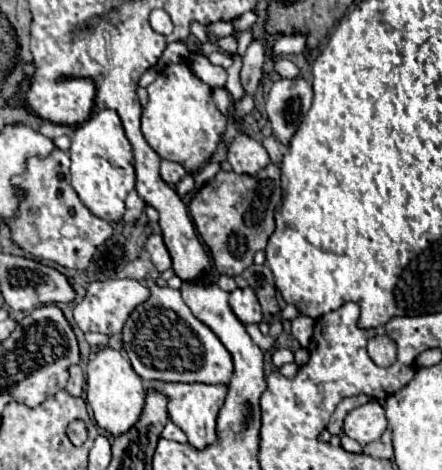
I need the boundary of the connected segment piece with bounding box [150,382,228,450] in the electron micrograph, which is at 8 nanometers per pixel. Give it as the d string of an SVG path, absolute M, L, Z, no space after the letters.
M150 382L152 392L162 392L168 398L168 418L188 436L188 444L196 450L204 450L206 446L216 442L216 416L220 406L224 404L228 388L222 384L182 384L182 382Z

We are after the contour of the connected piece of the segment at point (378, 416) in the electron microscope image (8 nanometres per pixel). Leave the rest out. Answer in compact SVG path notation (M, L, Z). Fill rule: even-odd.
M370 400L364 406L354 408L344 418L344 434L356 440L360 446L378 440L384 434L384 430L386 430L384 408L376 400Z

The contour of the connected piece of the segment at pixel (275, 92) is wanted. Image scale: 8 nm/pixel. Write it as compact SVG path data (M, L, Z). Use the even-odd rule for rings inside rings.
M304 78L274 82L266 100L266 112L272 124L272 134L284 146L288 146L290 138L298 130L310 104L312 86Z

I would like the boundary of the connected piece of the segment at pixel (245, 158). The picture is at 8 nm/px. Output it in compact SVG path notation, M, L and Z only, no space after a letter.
M238 134L228 148L228 162L236 174L254 176L270 164L268 152L260 142L246 134Z

